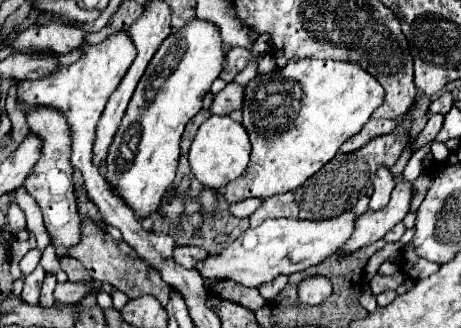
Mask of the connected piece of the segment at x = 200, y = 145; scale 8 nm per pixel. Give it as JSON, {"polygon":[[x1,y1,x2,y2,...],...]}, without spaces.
{"polygon":[[211,116,207,118,191,144,189,150,189,166,191,174,207,188,211,190,221,190,225,188,231,180,239,178,247,164,249,164,249,154,251,154,251,144,245,128,237,122,233,122,229,116]]}

